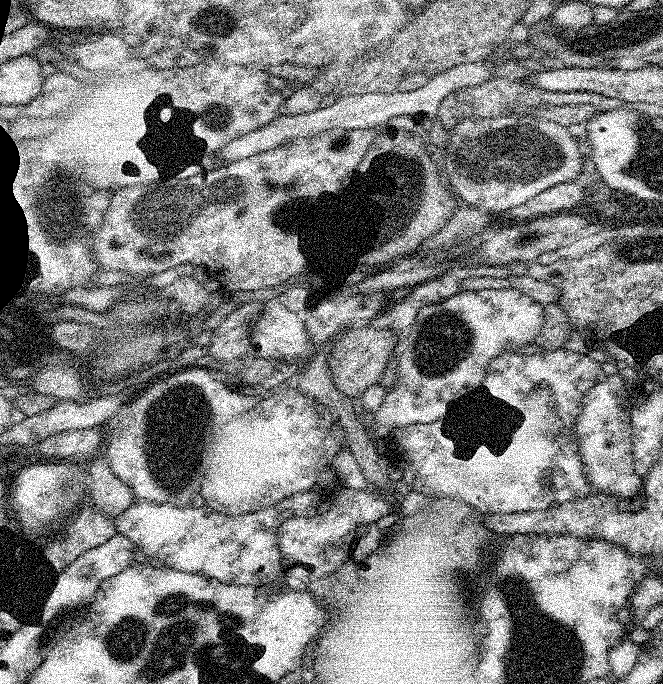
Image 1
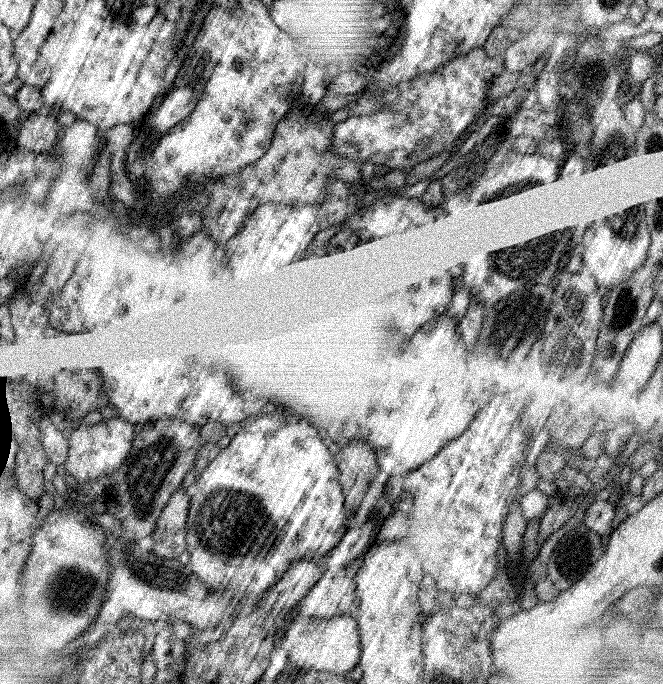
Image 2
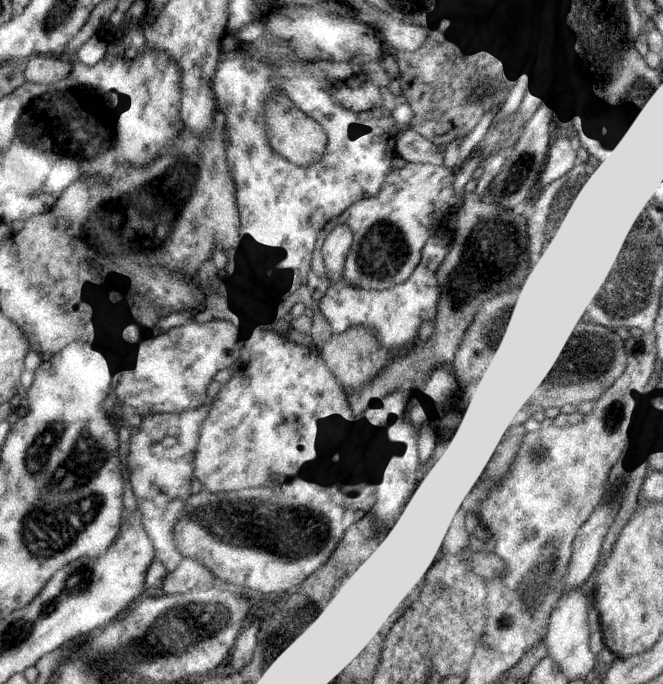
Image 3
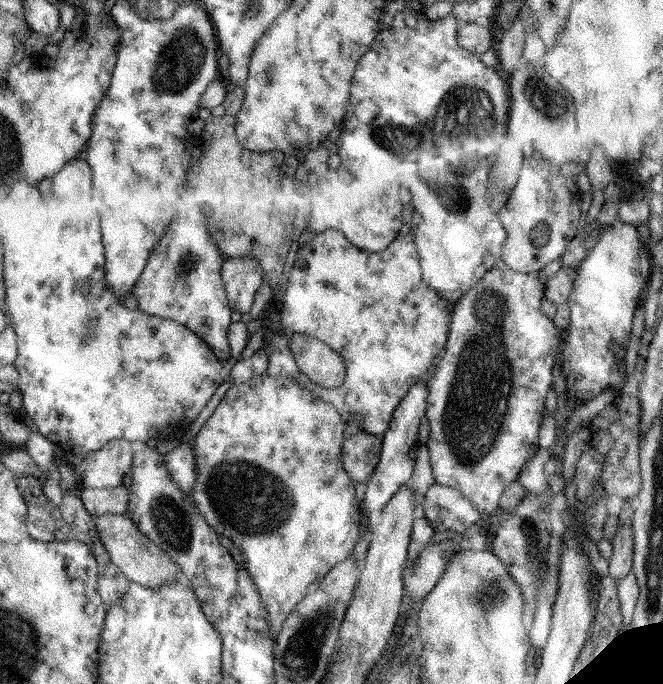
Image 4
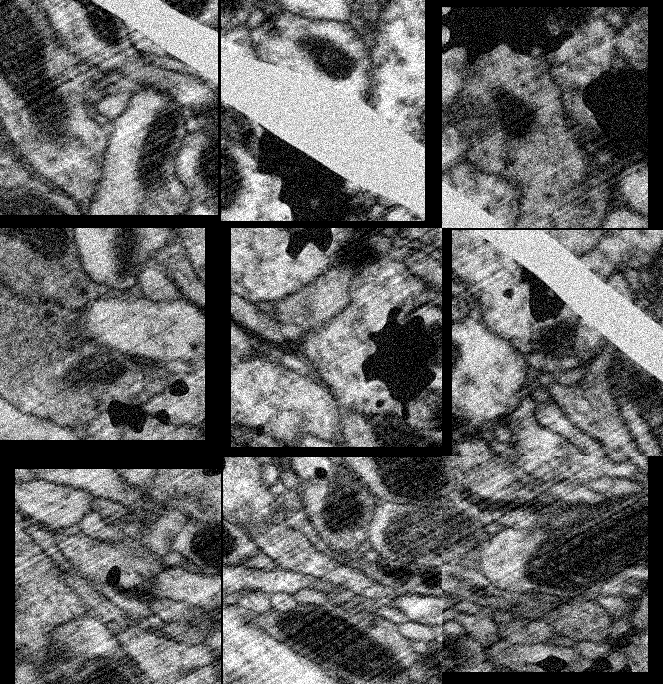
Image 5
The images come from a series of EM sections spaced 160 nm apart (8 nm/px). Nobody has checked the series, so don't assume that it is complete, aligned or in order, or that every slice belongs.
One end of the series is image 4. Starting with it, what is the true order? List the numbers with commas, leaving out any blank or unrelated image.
4, 2, 5, 3, 1

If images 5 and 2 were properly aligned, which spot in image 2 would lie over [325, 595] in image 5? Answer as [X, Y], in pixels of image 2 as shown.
[645, 428]

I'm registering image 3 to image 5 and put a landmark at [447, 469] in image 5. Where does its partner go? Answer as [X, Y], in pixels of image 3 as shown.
[508, 206]

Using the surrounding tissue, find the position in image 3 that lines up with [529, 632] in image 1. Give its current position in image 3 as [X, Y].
[106, 138]

